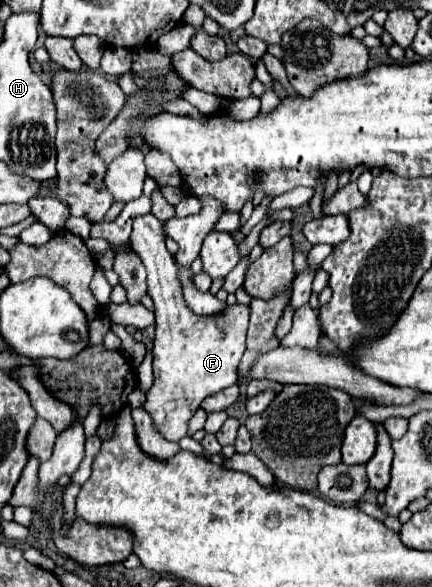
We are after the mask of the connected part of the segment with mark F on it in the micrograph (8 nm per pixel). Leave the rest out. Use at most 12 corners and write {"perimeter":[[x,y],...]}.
{"perimeter":[[134,218],[156,306],[144,410],[172,442],[236,384],[250,308],[196,316],[164,224]]}

